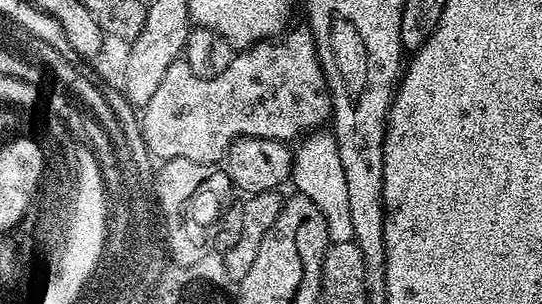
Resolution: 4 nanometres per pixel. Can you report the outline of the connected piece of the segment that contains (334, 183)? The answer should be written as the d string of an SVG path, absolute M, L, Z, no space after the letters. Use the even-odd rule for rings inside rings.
M312 131L298 142L299 150L293 153L294 165L290 176L300 194L313 202L327 221L327 236L332 242L347 243L352 240L349 219L349 199L345 187L345 173L341 167L341 157L337 151L335 134L331 131Z

